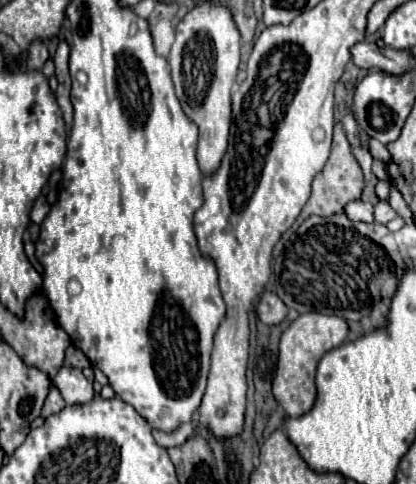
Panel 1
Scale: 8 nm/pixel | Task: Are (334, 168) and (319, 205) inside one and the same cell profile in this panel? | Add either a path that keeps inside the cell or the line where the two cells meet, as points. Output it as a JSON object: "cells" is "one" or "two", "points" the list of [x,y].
{"cells":"one","points":[[324,199]]}

